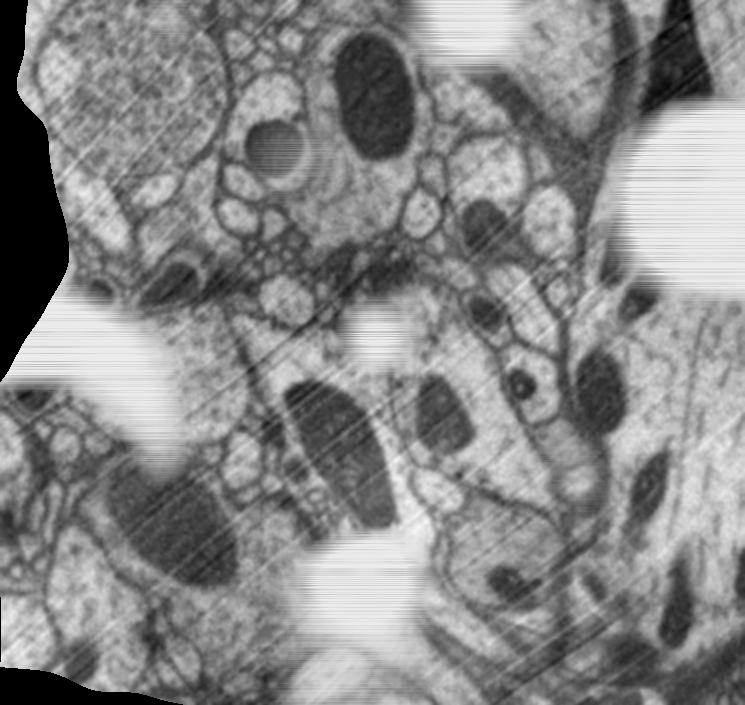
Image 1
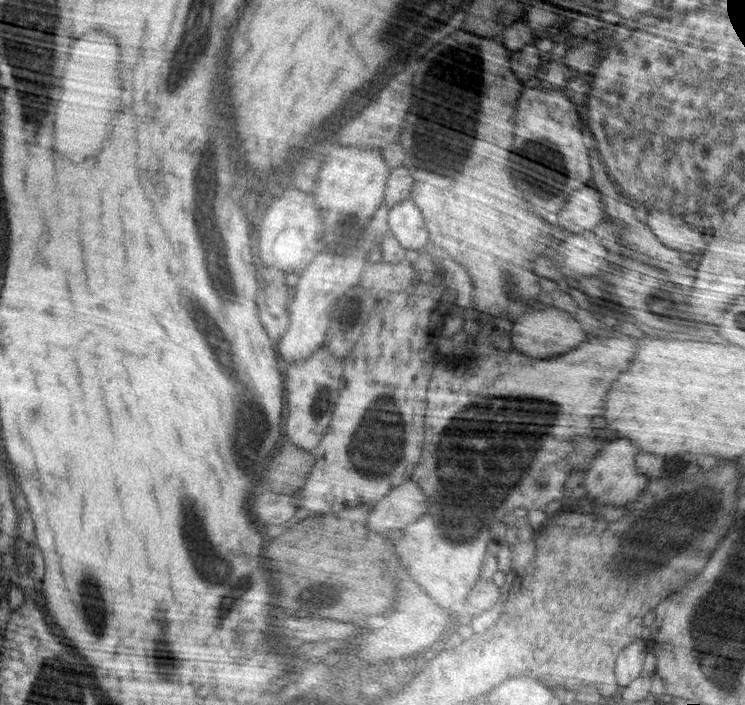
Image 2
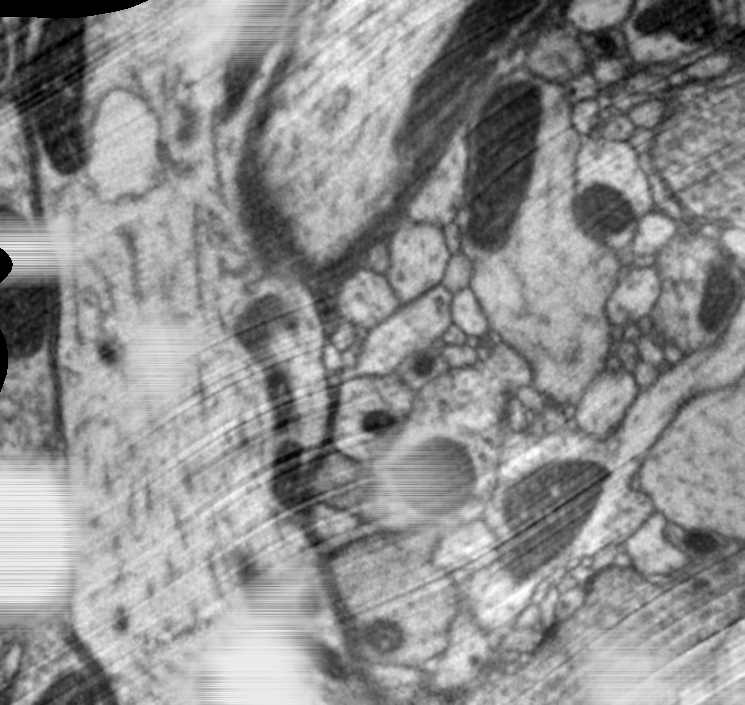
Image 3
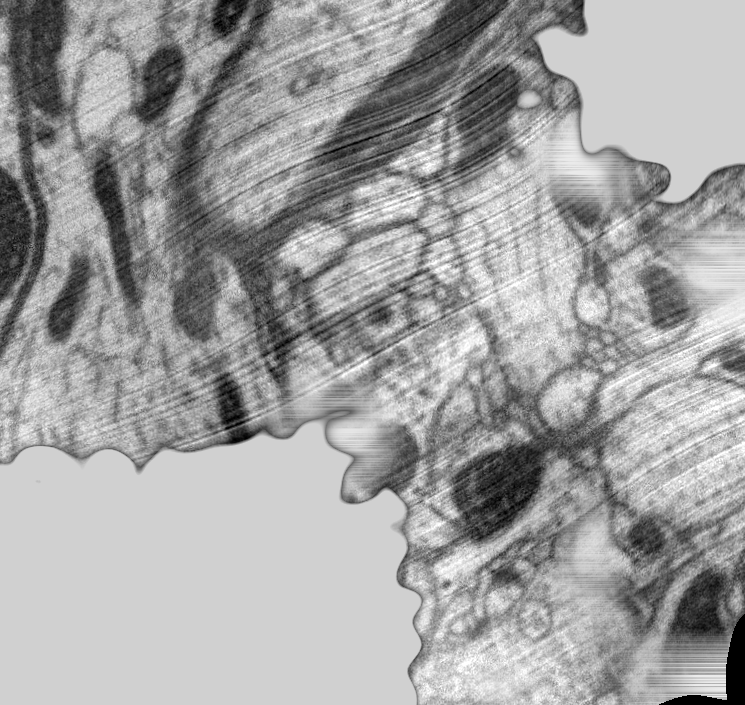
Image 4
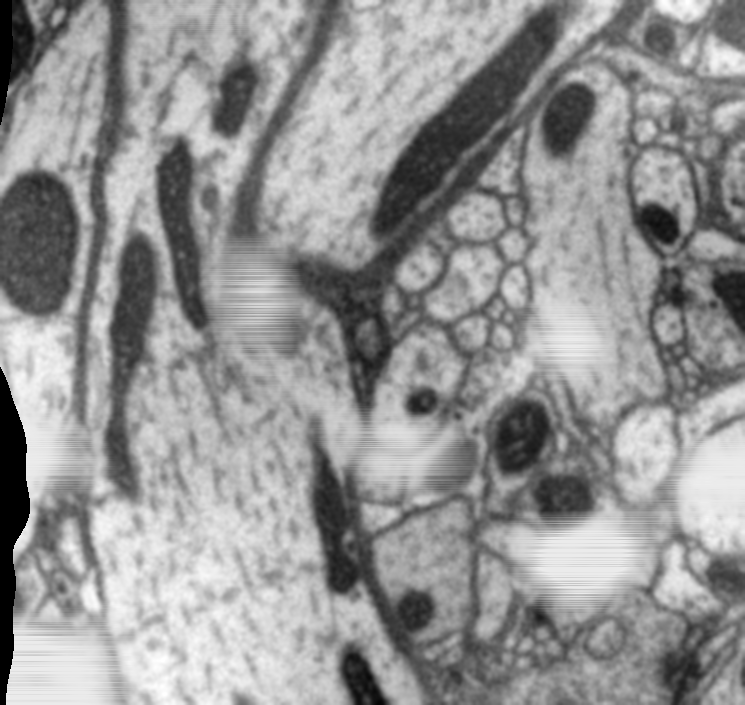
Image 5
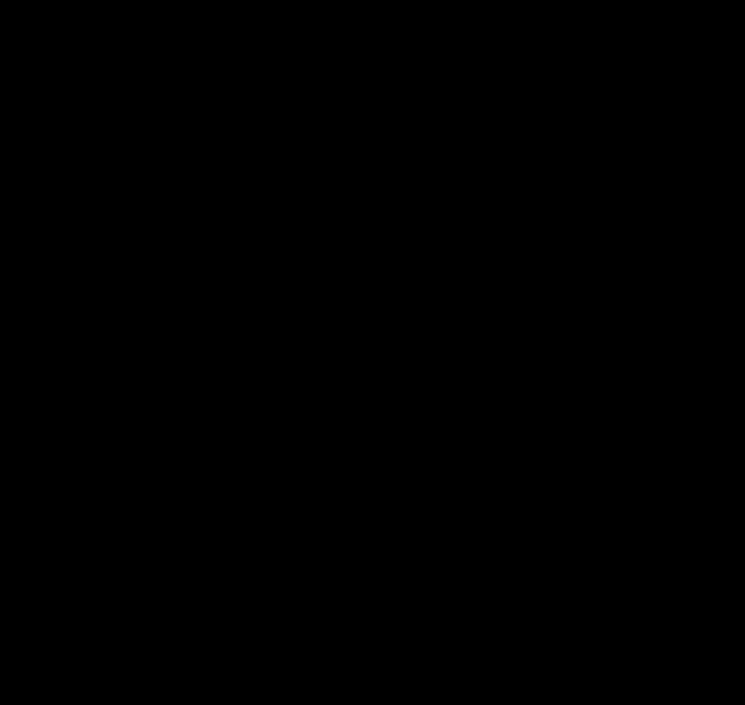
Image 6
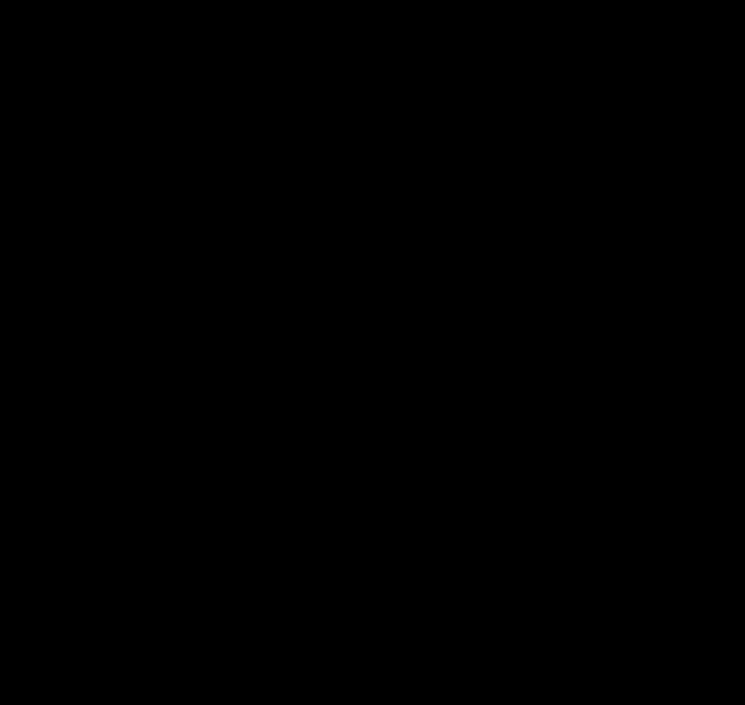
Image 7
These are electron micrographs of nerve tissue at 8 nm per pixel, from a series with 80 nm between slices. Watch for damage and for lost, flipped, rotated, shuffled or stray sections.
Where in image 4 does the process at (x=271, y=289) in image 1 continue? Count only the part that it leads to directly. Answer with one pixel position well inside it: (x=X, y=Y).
(x=566, y=399)

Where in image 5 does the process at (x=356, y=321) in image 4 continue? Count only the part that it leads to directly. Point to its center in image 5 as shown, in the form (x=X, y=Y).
(x=471, y=334)

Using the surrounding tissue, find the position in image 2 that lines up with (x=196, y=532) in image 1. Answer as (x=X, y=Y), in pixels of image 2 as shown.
(x=637, y=540)

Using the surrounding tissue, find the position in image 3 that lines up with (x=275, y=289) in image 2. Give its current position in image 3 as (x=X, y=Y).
(x=338, y=334)

